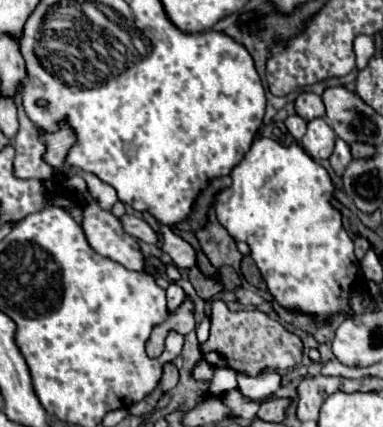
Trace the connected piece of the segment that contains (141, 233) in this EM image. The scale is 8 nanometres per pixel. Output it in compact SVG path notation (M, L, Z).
M126 213L126 215L120 217L120 223L122 223L122 229L128 235L132 235L132 237L144 241L144 243L156 243L156 233L154 233L154 229L144 219Z

